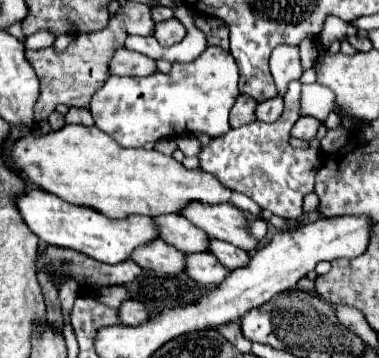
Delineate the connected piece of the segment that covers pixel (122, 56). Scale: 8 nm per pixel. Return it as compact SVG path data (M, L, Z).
M119 48L113 54L111 74L117 74L117 76L149 76L149 74L155 74L155 72L157 72L155 60L151 60L151 58L147 58L139 52Z

